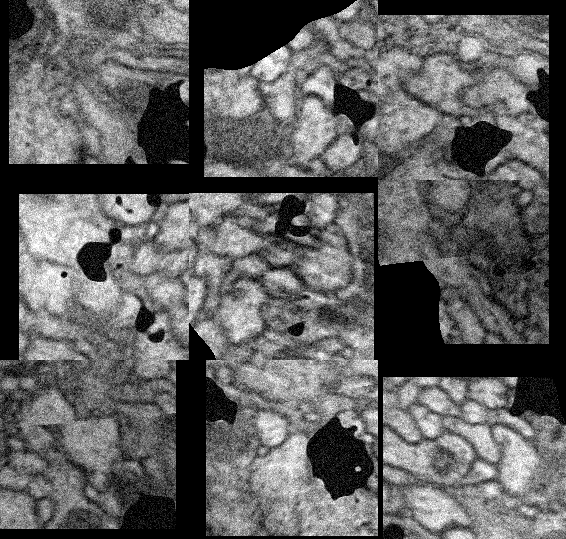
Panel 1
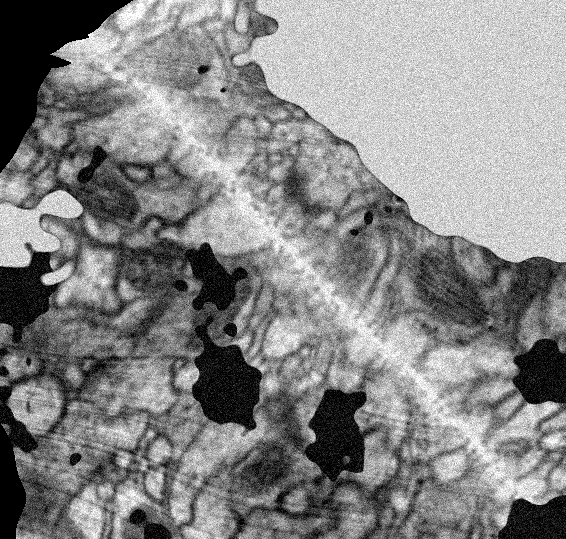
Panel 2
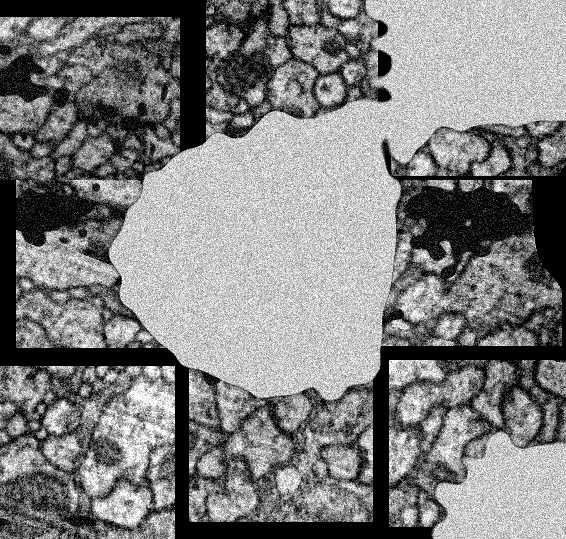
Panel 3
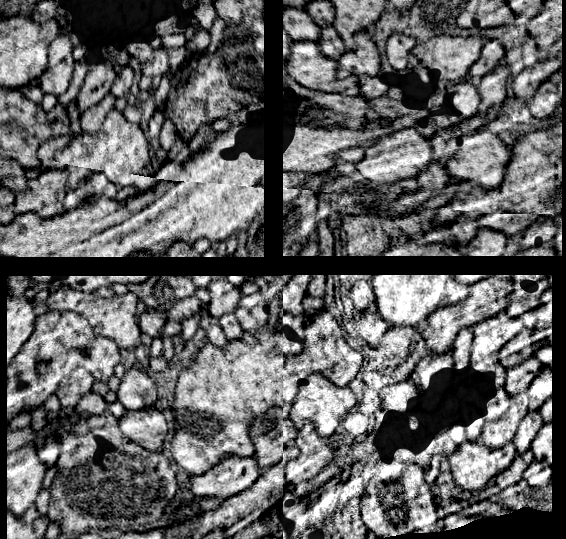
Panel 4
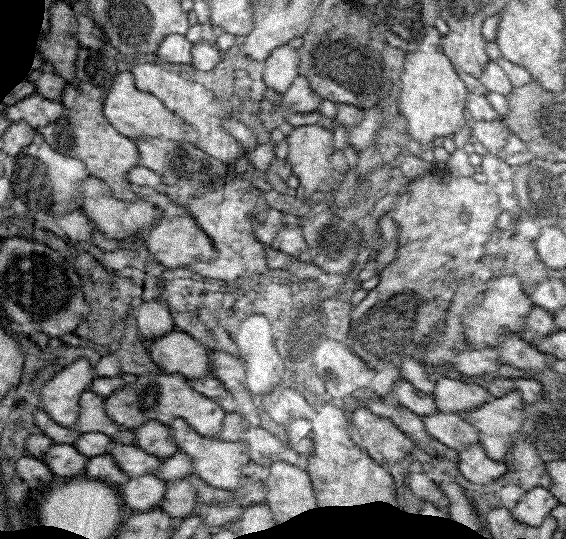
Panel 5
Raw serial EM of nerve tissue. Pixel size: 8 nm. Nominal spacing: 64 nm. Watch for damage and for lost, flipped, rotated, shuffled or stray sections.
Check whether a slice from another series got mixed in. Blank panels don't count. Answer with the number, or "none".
none

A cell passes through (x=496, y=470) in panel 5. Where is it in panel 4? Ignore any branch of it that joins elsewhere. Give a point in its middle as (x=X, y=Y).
(x=493, y=51)

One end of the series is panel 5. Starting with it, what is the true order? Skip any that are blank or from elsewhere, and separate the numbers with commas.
5, 2, 1, 3, 4

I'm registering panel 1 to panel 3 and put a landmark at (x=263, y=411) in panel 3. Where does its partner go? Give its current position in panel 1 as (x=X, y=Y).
(x=413, y=91)

